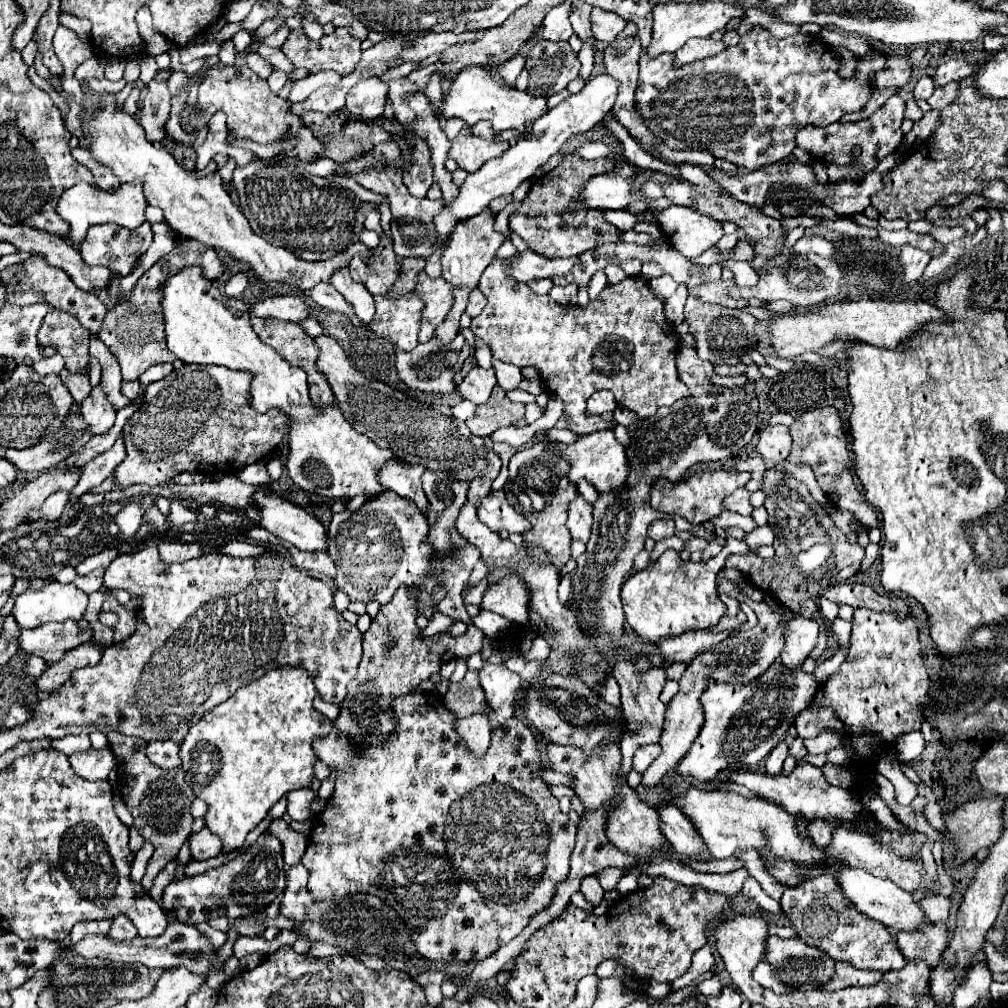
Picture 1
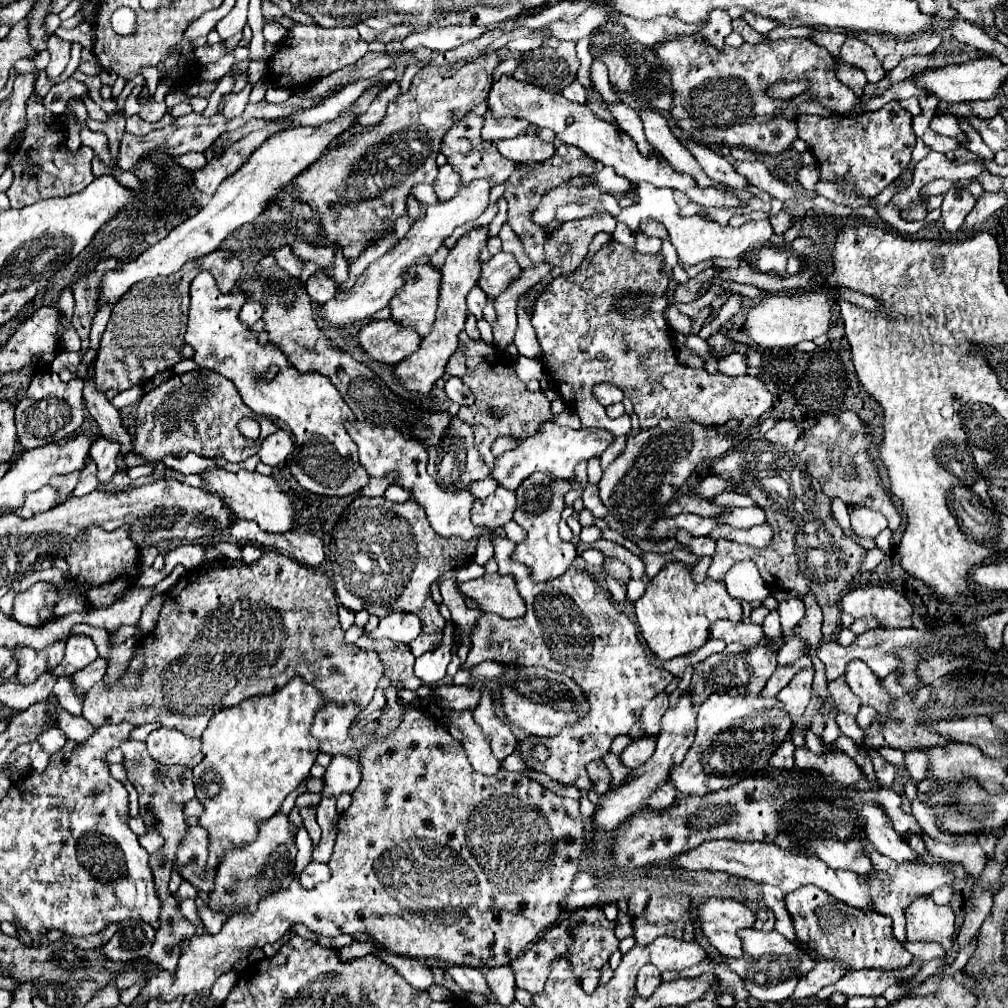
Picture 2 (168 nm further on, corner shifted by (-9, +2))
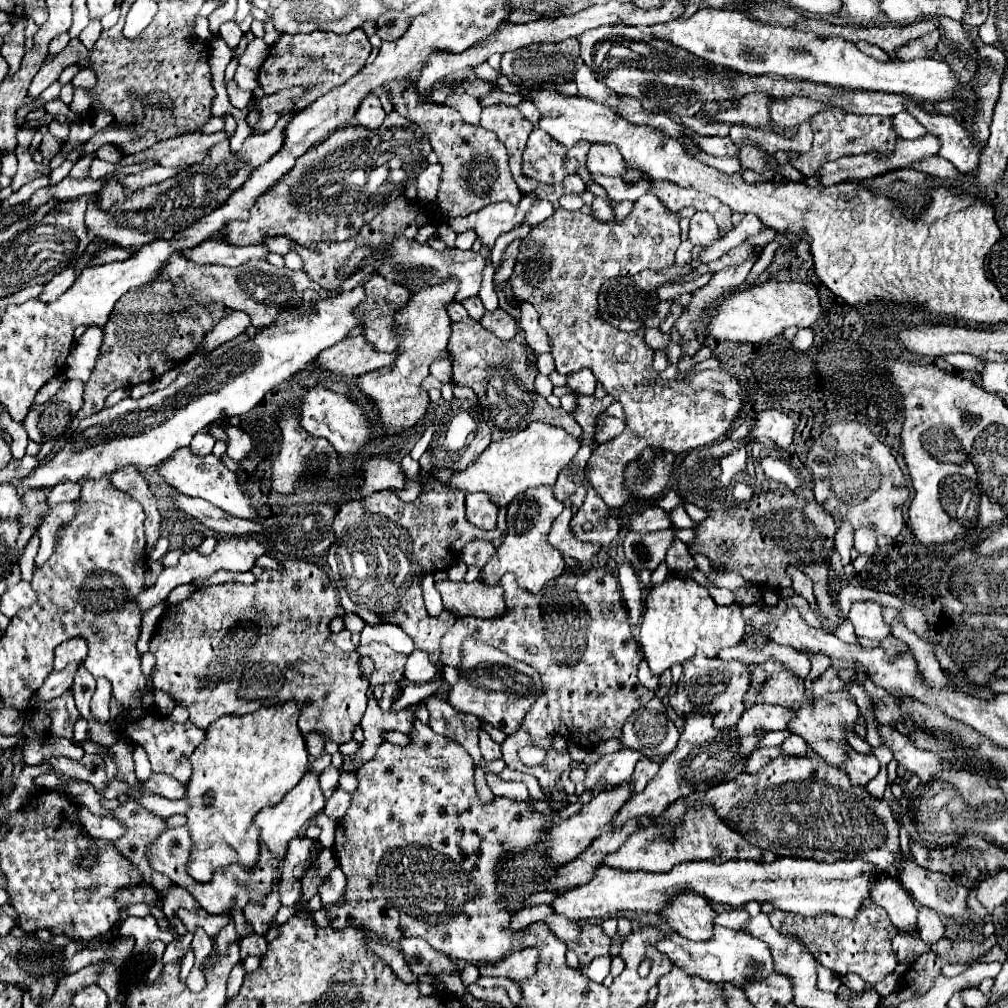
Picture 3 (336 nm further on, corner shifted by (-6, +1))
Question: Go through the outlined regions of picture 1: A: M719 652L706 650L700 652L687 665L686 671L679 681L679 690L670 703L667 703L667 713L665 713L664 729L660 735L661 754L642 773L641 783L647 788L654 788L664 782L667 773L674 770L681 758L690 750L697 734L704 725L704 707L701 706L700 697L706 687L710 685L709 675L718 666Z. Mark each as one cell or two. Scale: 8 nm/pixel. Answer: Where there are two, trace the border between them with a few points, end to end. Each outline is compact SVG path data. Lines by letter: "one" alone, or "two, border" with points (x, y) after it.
A: one

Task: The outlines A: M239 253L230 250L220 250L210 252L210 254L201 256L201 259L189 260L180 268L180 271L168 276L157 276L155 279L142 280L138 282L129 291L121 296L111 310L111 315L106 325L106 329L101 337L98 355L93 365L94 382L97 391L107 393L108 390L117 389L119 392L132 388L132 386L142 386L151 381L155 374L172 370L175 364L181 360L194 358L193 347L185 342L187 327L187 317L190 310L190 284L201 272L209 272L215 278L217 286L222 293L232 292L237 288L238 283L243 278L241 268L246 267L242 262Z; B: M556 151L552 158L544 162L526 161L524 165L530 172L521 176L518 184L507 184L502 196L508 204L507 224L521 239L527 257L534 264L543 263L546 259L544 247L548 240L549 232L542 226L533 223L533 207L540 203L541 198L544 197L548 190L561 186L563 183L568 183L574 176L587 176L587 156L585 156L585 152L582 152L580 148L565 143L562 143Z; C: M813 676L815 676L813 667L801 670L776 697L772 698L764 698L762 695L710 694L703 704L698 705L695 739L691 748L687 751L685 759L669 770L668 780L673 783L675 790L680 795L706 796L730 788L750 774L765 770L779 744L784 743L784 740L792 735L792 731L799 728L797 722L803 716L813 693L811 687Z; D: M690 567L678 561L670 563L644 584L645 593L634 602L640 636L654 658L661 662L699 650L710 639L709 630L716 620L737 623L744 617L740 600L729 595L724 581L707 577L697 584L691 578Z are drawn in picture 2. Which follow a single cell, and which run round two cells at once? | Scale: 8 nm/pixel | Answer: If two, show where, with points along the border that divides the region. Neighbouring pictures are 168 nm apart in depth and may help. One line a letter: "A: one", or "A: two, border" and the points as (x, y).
A: one
B: one
C: two, border (776, 696), (785, 712), (794, 728)
D: one

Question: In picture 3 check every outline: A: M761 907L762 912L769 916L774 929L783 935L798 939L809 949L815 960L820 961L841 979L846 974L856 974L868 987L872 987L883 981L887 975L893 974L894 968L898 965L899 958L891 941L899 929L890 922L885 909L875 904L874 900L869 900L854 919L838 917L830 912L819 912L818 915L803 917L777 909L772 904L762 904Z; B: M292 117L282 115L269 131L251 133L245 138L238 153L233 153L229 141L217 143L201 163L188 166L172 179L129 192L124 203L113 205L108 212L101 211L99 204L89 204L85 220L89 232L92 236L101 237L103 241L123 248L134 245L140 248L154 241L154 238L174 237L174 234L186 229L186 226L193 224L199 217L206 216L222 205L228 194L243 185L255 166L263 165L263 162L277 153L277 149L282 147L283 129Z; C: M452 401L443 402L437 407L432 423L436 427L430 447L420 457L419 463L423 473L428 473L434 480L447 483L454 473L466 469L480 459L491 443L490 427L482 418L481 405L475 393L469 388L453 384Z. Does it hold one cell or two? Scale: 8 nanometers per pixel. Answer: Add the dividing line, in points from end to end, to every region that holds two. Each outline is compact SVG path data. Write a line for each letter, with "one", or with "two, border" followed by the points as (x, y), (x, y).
A: one
B: one
C: one

